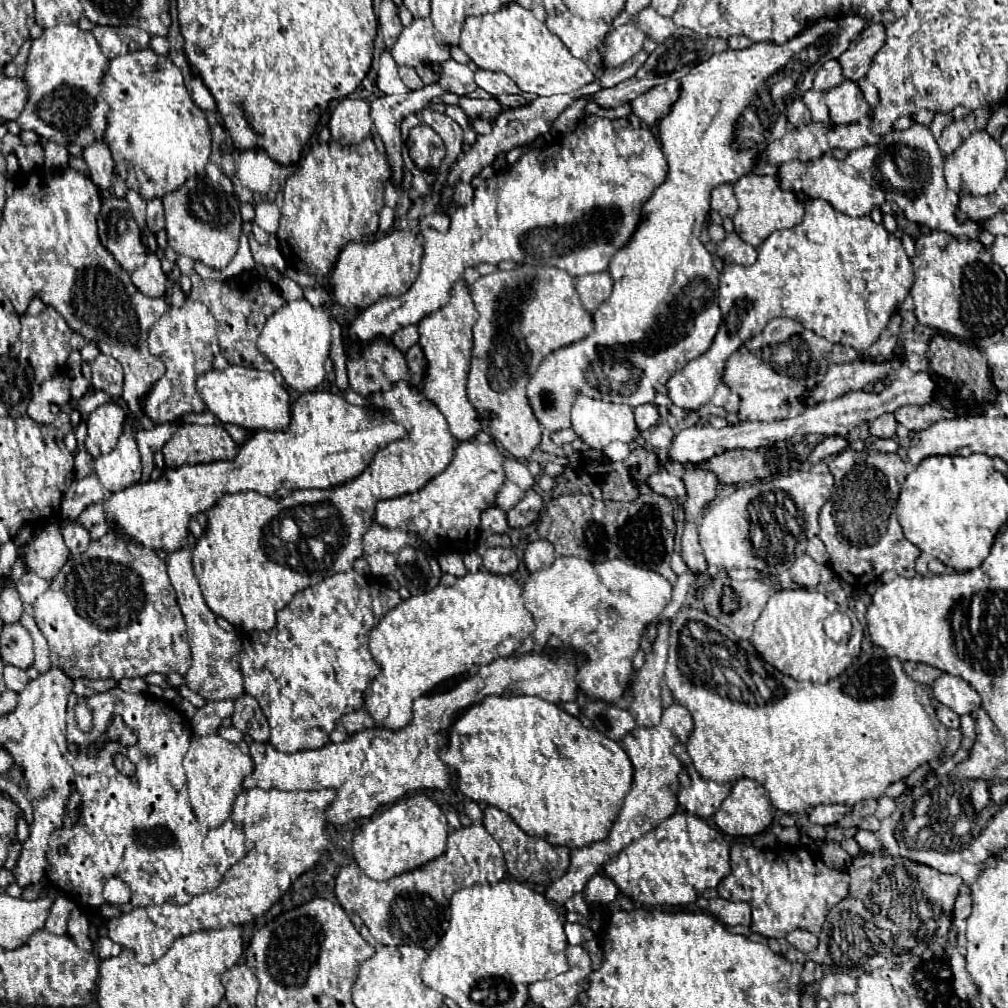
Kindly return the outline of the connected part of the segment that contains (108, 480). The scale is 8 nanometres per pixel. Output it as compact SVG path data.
M130 431L122 433L110 453L92 459L92 471L108 491L122 491L138 483L142 477L142 463L134 435Z

